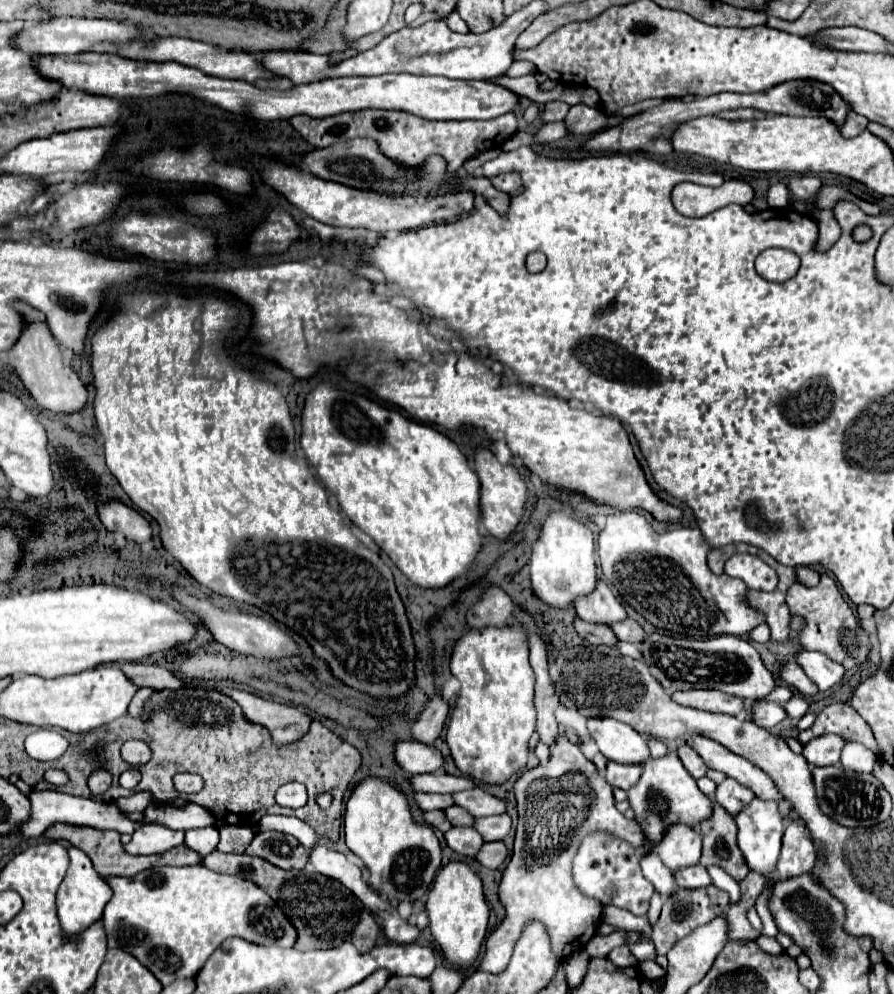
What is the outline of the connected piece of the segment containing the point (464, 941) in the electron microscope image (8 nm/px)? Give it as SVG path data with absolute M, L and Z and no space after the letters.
M449 862L435 876L427 908L429 928L443 960L455 970L469 970L479 956L489 920L489 908L483 896L483 884L479 876L463 862Z

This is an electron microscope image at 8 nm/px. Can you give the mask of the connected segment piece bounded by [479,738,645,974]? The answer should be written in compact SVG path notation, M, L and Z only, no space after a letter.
M557 738L547 764L519 776L515 782L515 796L519 810L515 846L499 884L499 900L505 908L505 918L487 938L485 956L479 964L479 970L491 968L487 970L491 974L499 974L507 968L523 928L533 920L539 920L545 926L551 950L559 960L583 950L595 936L597 924L601 924L603 904L579 894L579 888L571 878L575 850L579 850L579 842L583 842L587 834L593 834L593 830L611 830L615 838L623 838L635 848L645 840L639 824L627 820L615 808L611 786L599 776L595 764L589 762L579 746L567 738Z

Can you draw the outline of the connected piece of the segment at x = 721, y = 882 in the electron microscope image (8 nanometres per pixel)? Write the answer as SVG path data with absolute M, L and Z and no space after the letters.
M709 866L709 876L713 880L713 884L721 890L725 890L729 896L731 896L731 902L737 902L739 900L739 884L719 866Z

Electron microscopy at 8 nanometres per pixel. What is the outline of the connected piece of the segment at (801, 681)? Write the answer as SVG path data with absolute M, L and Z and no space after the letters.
M791 656L791 660L781 668L779 676L781 676L791 688L795 688L795 692L799 692L799 694L803 694L803 696L813 696L813 694L817 694L817 690L819 690L819 688L809 680L809 676L803 672L803 668L797 666L797 662L793 660L793 656Z

